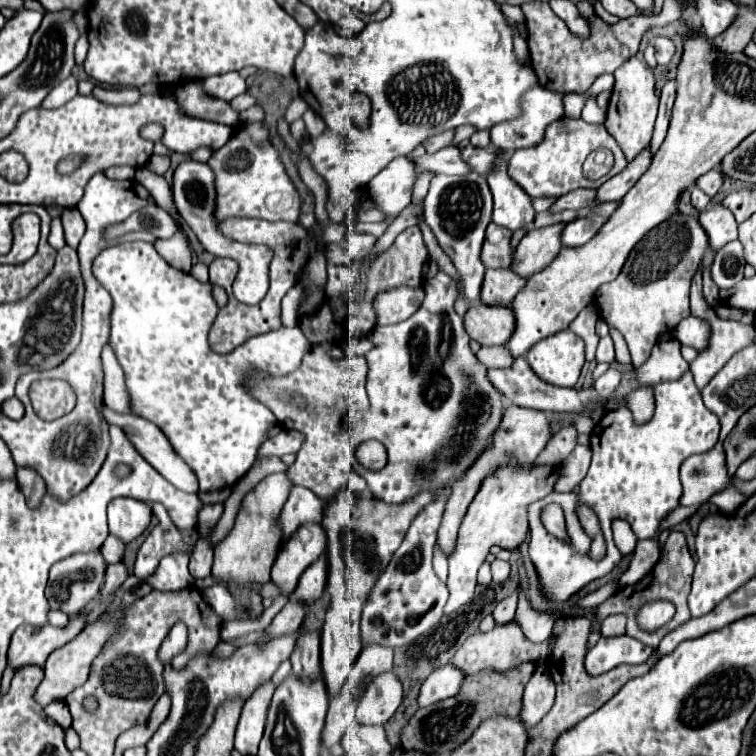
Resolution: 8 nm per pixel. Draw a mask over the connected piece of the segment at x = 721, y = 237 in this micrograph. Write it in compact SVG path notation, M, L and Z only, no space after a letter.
M713 205L699 215L699 225L705 229L709 237L709 247L719 251L729 241L737 239L737 221L731 211L723 209L723 205Z

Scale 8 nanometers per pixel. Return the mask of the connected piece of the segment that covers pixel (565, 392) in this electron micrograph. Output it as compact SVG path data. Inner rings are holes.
M517 357L511 369L489 369L489 379L497 387L497 391L501 391L507 397L509 403L519 407L539 409L539 411L577 413L589 403L589 399L599 399L599 395L593 389L573 391L573 389L563 389L551 383L545 383L543 379L535 375L535 371L529 367L525 357Z

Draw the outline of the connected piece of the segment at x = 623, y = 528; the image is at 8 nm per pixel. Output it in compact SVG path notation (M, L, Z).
M613 519L611 529L613 529L613 539L615 539L617 549L619 549L623 555L629 555L629 553L635 549L635 541L637 541L637 537L633 535L629 523L623 521L623 519Z

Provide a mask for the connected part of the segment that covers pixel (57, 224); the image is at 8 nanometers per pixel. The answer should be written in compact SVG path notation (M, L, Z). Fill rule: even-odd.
M55 217L51 223L51 233L49 233L49 243L53 249L61 249L65 245L64 230L61 227L61 219Z

